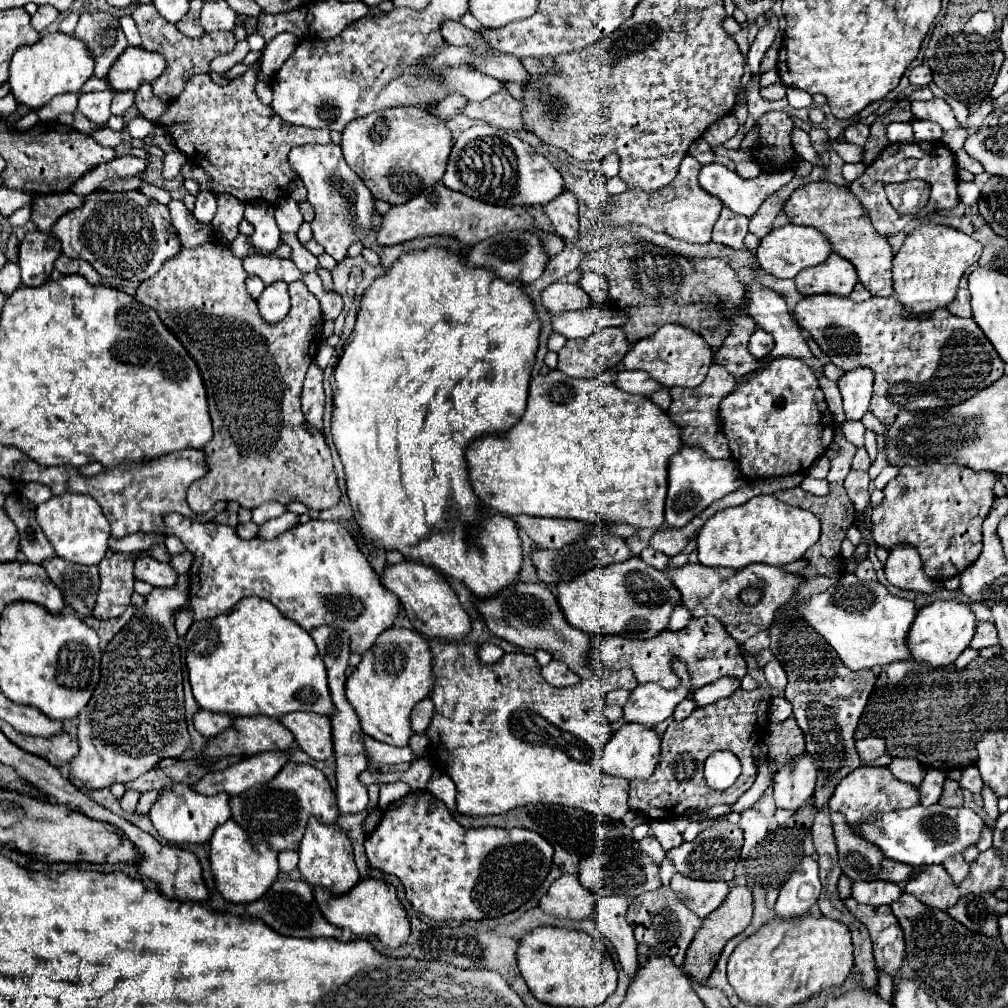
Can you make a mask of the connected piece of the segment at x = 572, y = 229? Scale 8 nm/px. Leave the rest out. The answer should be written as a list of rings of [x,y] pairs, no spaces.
[[[564,190],[562,196],[544,204],[544,212],[552,220],[556,234],[564,240],[564,244],[578,242],[578,202],[572,192]]]

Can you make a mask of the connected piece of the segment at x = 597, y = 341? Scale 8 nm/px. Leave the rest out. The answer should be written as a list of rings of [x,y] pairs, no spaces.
[[[604,328],[582,340],[568,340],[558,352],[558,370],[572,378],[594,378],[618,366],[628,350],[630,342],[623,328]]]

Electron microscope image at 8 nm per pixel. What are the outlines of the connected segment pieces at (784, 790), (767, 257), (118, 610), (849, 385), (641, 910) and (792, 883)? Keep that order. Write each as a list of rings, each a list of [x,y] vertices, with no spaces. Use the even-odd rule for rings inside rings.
[[[804,752],[792,758],[774,776],[774,800],[778,808],[796,812],[814,794],[816,786],[816,762]]]
[[[786,224],[782,228],[774,228],[772,232],[768,232],[762,238],[762,242],[756,250],[756,256],[758,256],[760,266],[768,274],[772,274],[776,278],[794,278],[800,270],[824,262],[830,256],[830,252],[832,252],[832,248],[830,248],[828,238],[822,232],[818,232],[816,228]]]
[[[116,552],[98,564],[100,588],[92,610],[94,618],[118,618],[130,606],[130,596],[134,592],[134,558],[134,552]]]
[[[856,368],[852,372],[846,372],[838,380],[838,388],[844,398],[846,420],[862,420],[862,416],[870,410],[870,398],[872,398],[870,368]]]
[[[660,886],[654,892],[636,896],[628,908],[628,920],[638,942],[638,954],[670,956],[678,966],[682,966],[686,948],[690,946],[696,930],[702,926],[702,920],[682,904],[670,886]]]
[[[804,856],[788,882],[782,886],[778,902],[774,906],[778,918],[798,918],[816,904],[821,892],[819,867],[810,856]]]

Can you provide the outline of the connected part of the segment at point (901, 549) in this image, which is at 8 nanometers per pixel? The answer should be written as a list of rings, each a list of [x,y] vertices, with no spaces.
[[[898,544],[898,546],[890,548],[888,560],[884,564],[884,572],[886,572],[886,580],[898,588],[928,592],[928,594],[940,588],[938,582],[930,580],[924,574],[916,548],[908,546],[908,544]]]

